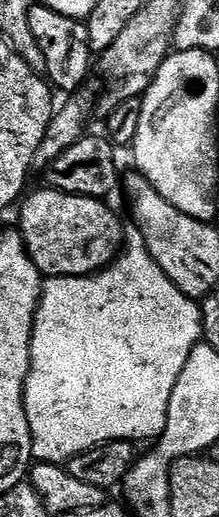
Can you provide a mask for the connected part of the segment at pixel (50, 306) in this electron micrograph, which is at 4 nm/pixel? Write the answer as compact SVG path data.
M139 230L127 233L126 247L120 255L102 272L90 276L53 276L45 279L40 294L40 304L36 308L36 325L32 328L32 361L28 371L28 379L24 382L24 409L28 415L28 425L32 431L32 455L37 461L63 465L73 460L78 454L90 450L94 446L104 444L107 440L140 440L151 441L164 432L170 410L171 392L182 374L186 360L191 351L202 340L202 308L197 301L191 300L154 262L144 245Z

